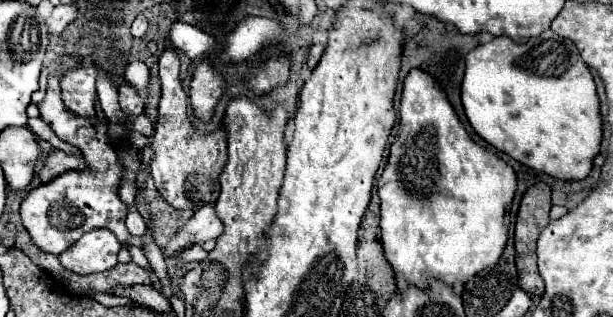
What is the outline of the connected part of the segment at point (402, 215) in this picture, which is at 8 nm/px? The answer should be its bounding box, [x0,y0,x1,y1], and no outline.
[377,69,517,289]

